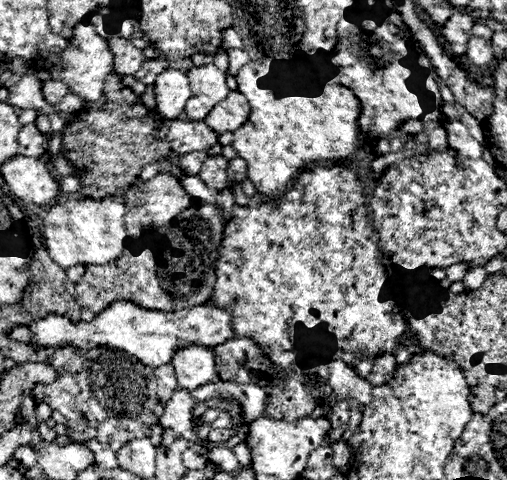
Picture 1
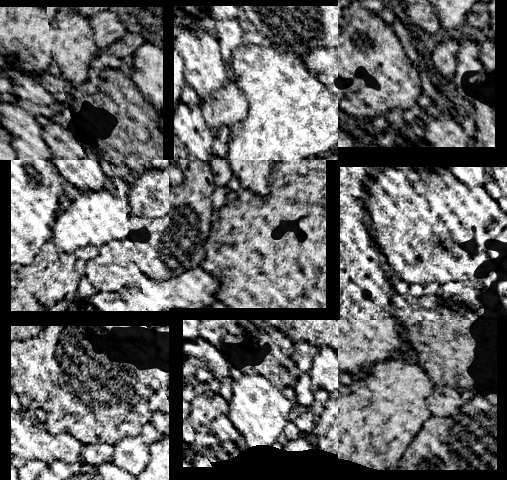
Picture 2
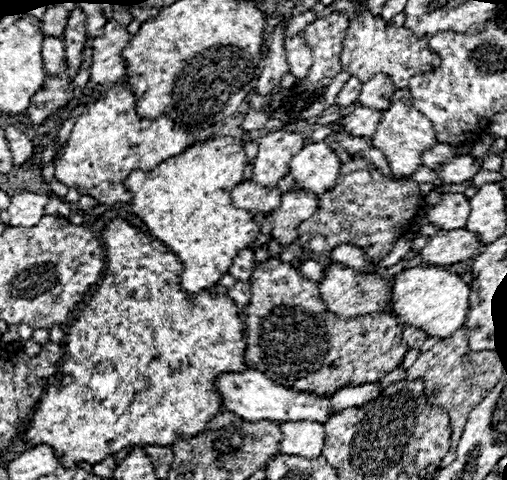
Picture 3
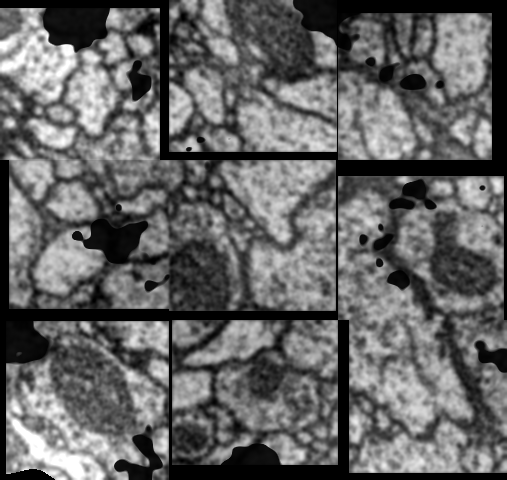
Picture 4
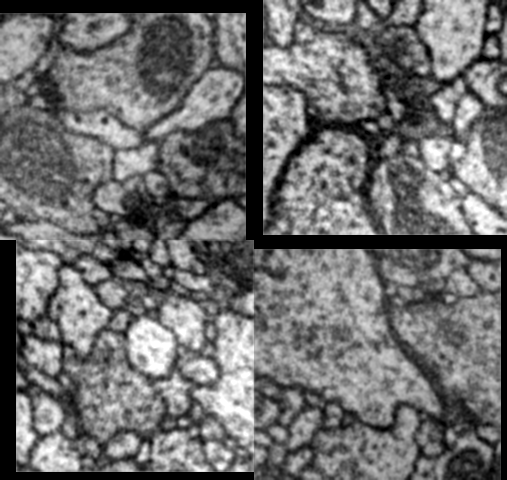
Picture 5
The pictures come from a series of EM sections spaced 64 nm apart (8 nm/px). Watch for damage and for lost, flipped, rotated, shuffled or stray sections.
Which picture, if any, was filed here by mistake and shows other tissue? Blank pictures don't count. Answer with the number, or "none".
none

